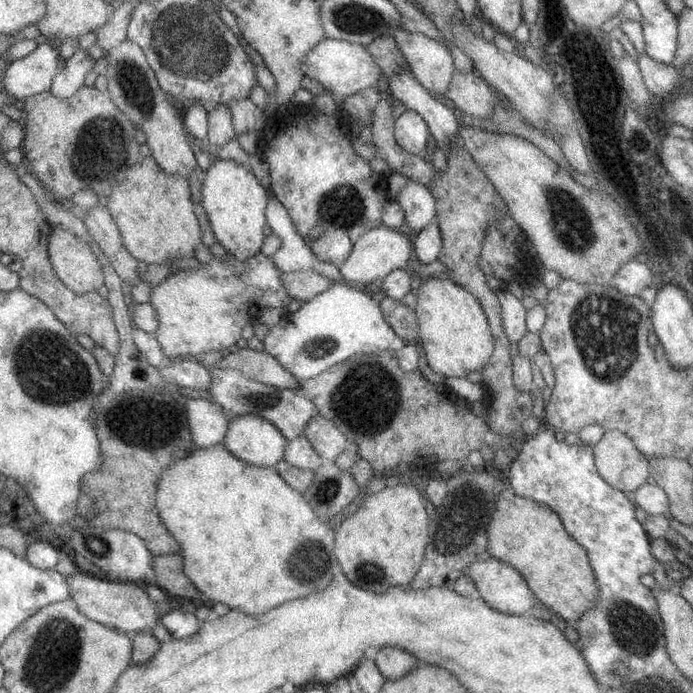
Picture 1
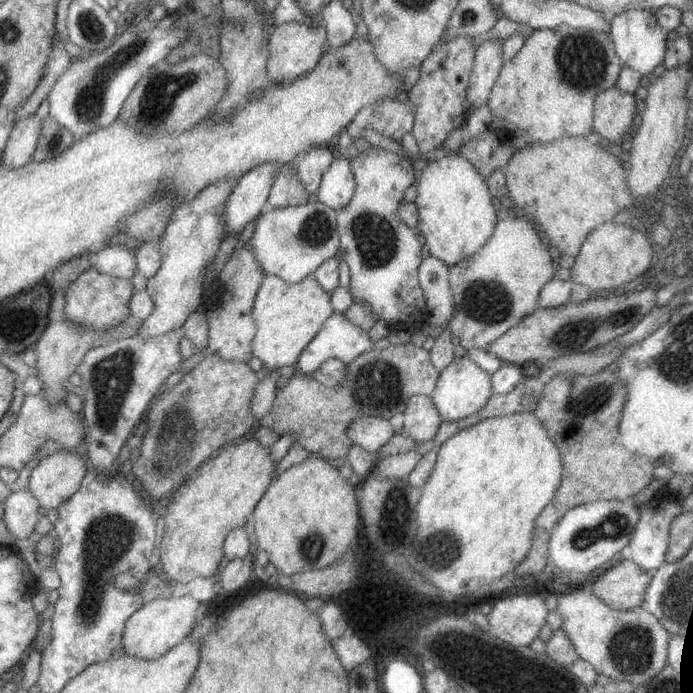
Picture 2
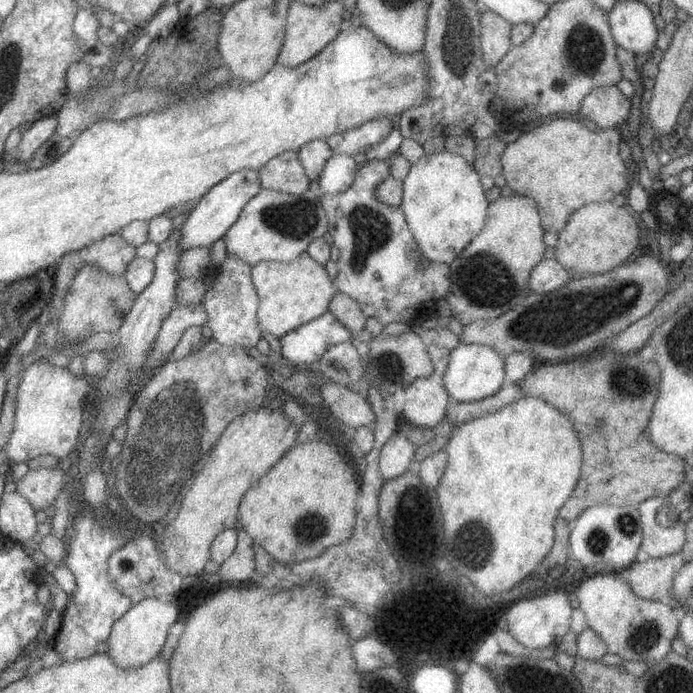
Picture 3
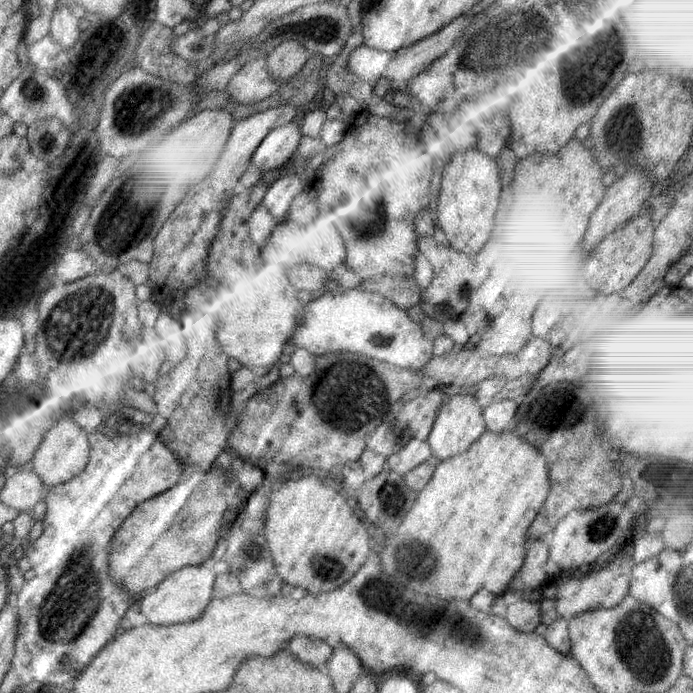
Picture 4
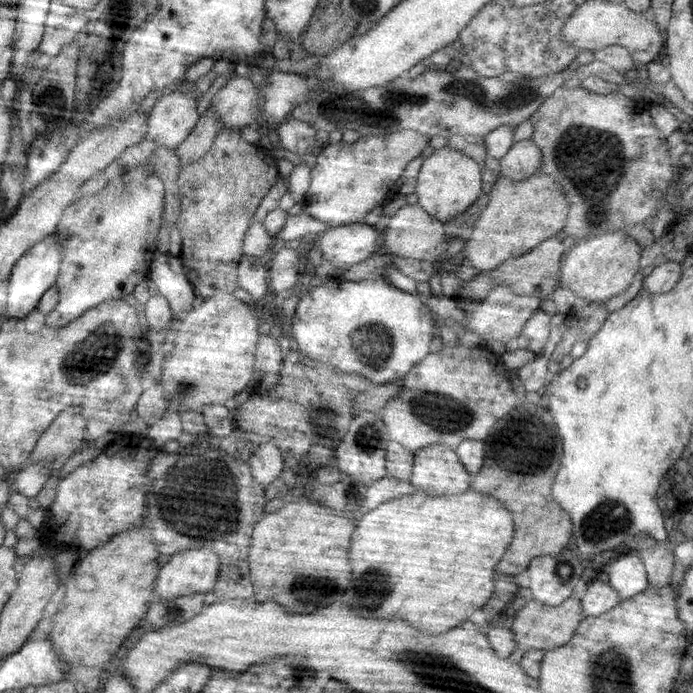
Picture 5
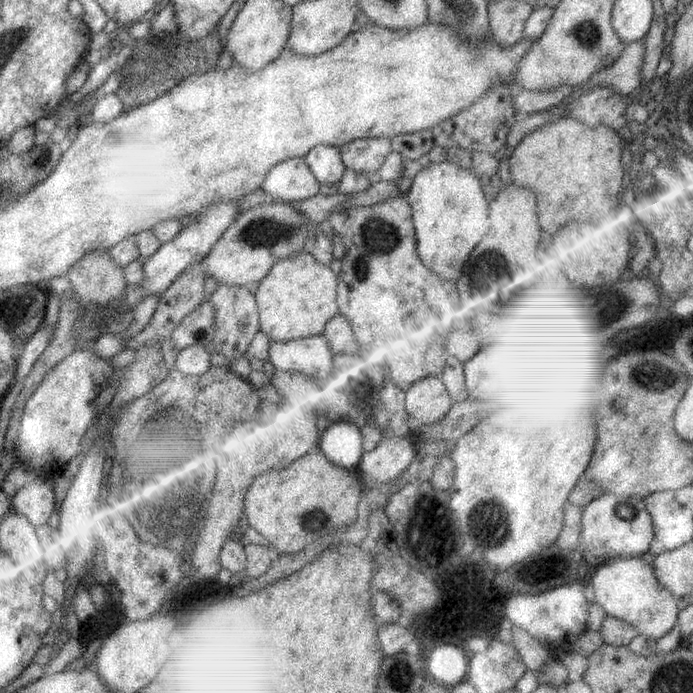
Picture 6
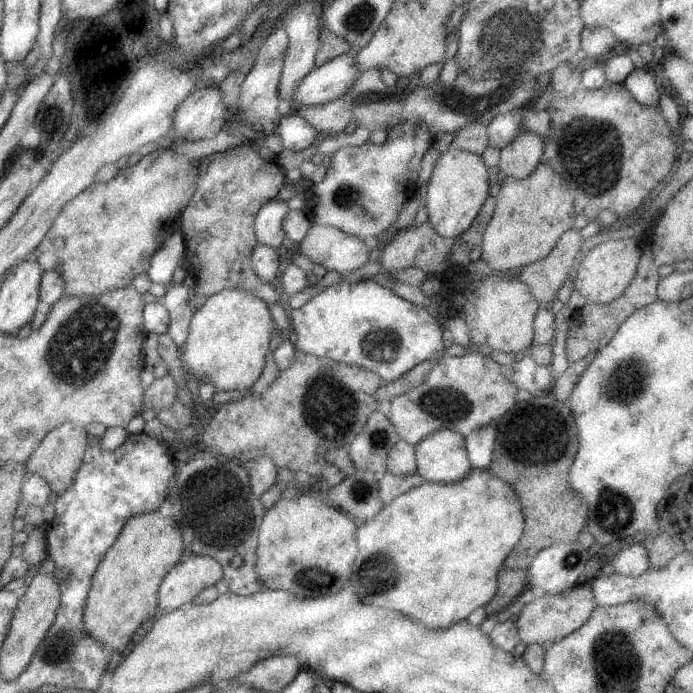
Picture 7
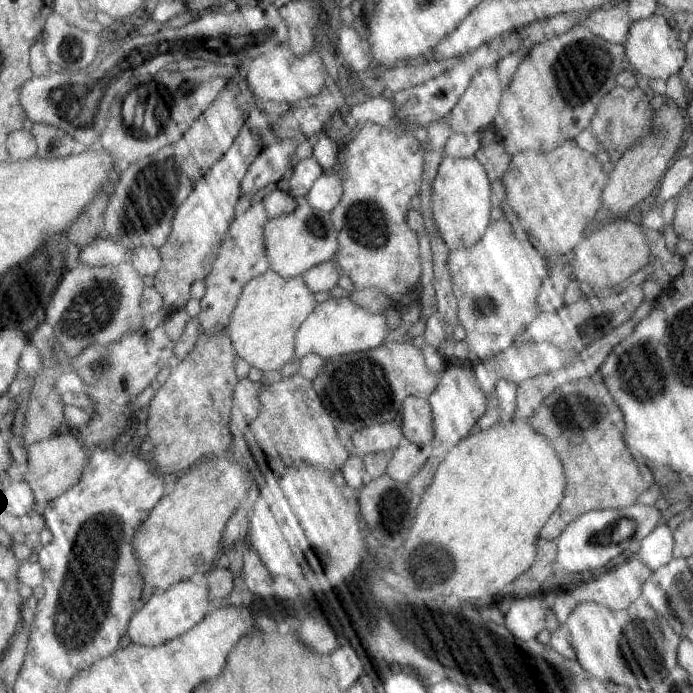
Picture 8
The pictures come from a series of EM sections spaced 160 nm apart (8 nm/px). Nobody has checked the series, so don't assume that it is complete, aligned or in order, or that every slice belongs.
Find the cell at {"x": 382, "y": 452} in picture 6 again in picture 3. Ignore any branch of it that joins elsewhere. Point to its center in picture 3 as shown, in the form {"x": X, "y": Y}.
{"x": 397, "y": 454}

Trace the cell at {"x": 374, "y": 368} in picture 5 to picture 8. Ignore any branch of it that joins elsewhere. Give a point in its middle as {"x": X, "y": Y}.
{"x": 335, "y": 327}

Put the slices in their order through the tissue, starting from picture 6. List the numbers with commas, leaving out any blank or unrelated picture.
6, 3, 2, 8, 4, 1, 7, 5

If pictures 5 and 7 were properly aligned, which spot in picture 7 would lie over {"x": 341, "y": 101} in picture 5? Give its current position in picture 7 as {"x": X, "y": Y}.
{"x": 350, "y": 103}

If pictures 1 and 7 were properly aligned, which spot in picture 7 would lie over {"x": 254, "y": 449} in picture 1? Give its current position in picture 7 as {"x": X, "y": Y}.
{"x": 449, "y": 455}

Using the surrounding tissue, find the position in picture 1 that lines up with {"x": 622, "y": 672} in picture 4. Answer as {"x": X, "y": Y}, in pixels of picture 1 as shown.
{"x": 62, "y": 678}

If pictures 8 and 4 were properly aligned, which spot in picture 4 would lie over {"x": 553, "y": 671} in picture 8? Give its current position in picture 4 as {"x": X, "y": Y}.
{"x": 556, "y": 664}

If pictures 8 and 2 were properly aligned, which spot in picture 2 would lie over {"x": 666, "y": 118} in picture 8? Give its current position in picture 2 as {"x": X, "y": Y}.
{"x": 663, "y": 121}

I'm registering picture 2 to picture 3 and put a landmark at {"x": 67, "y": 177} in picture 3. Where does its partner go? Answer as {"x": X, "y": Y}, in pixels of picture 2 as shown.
{"x": 61, "y": 184}

